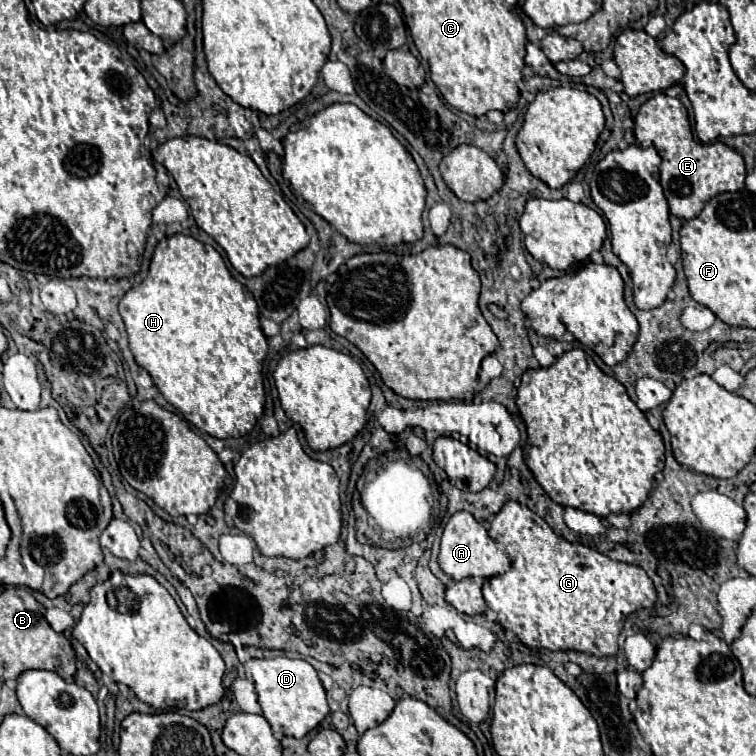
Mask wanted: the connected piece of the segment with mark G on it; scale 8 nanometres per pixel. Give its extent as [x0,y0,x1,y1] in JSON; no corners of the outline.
[483,502,657,656]

